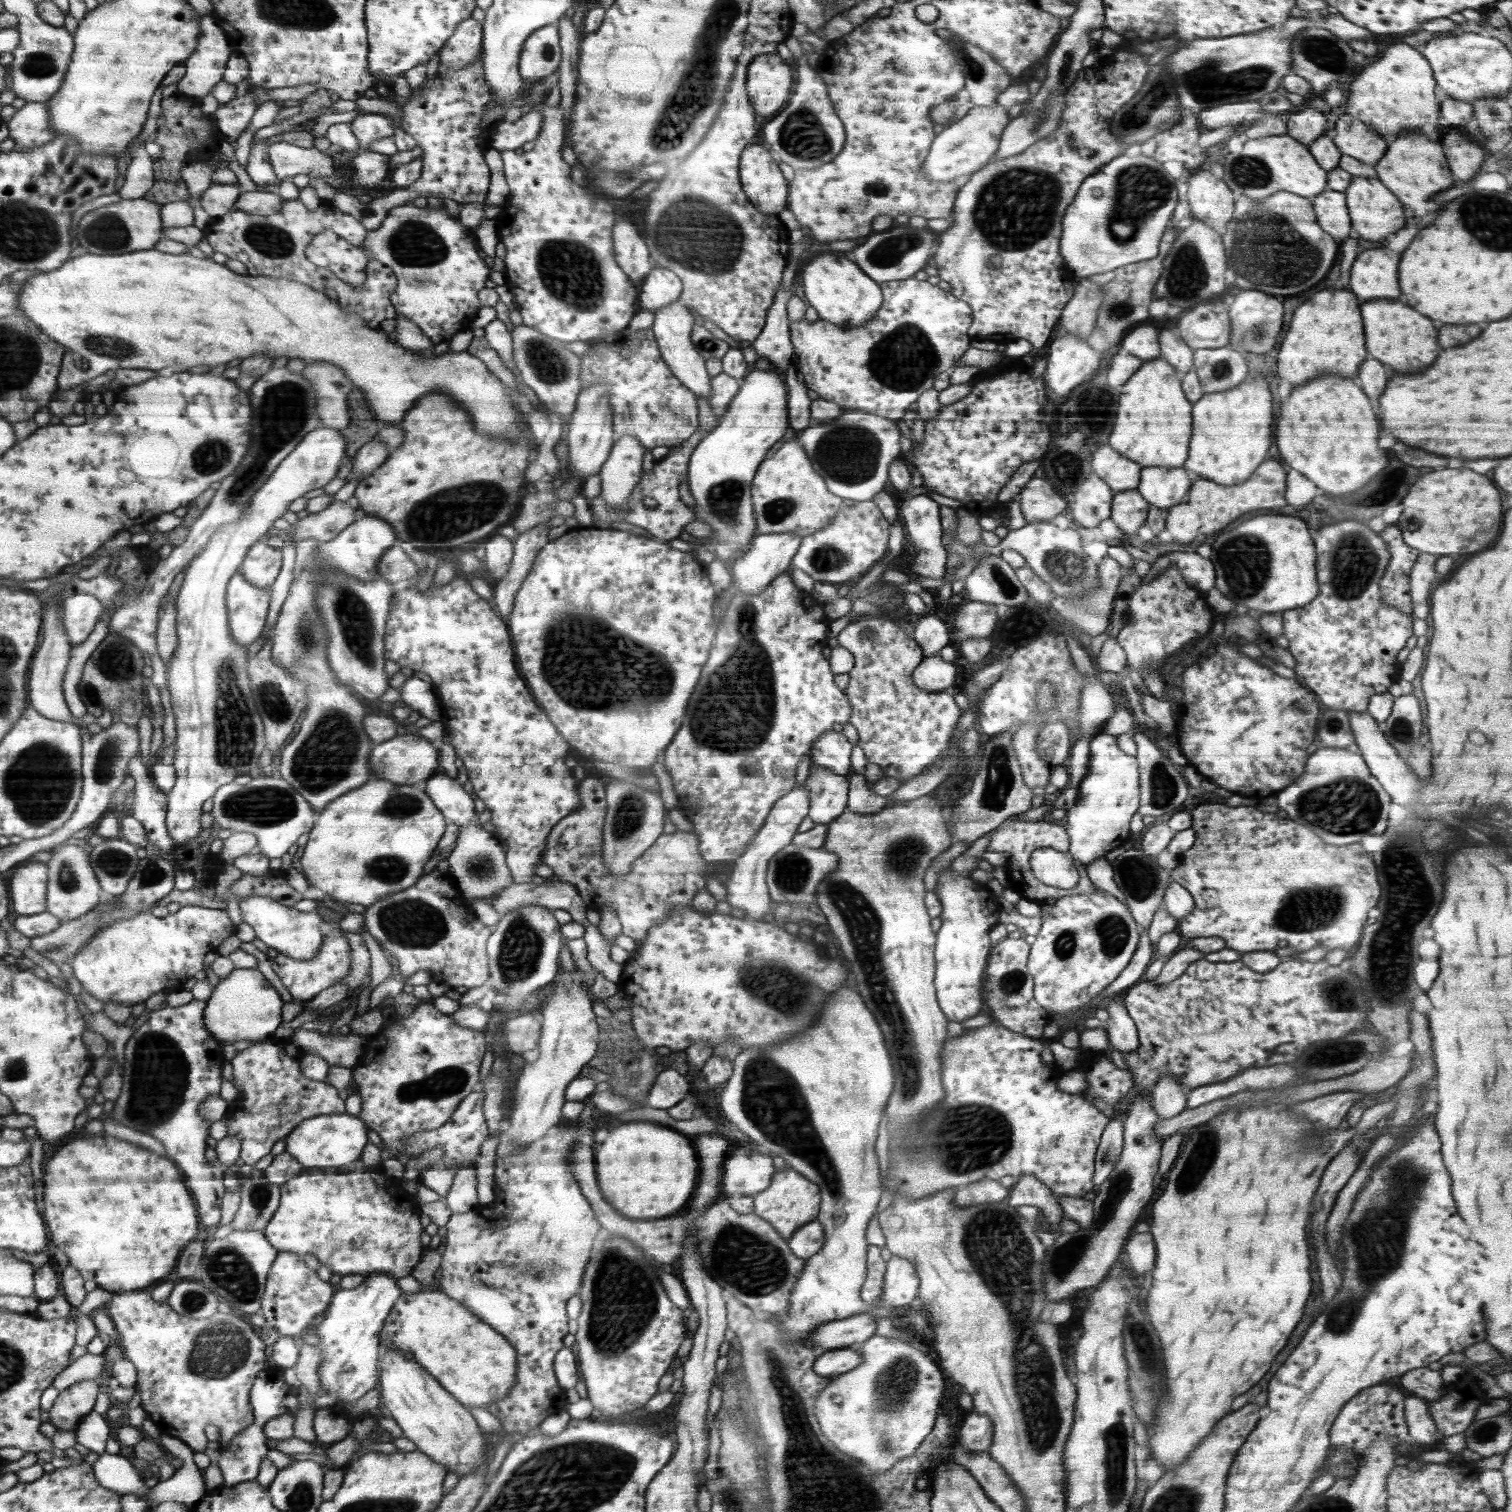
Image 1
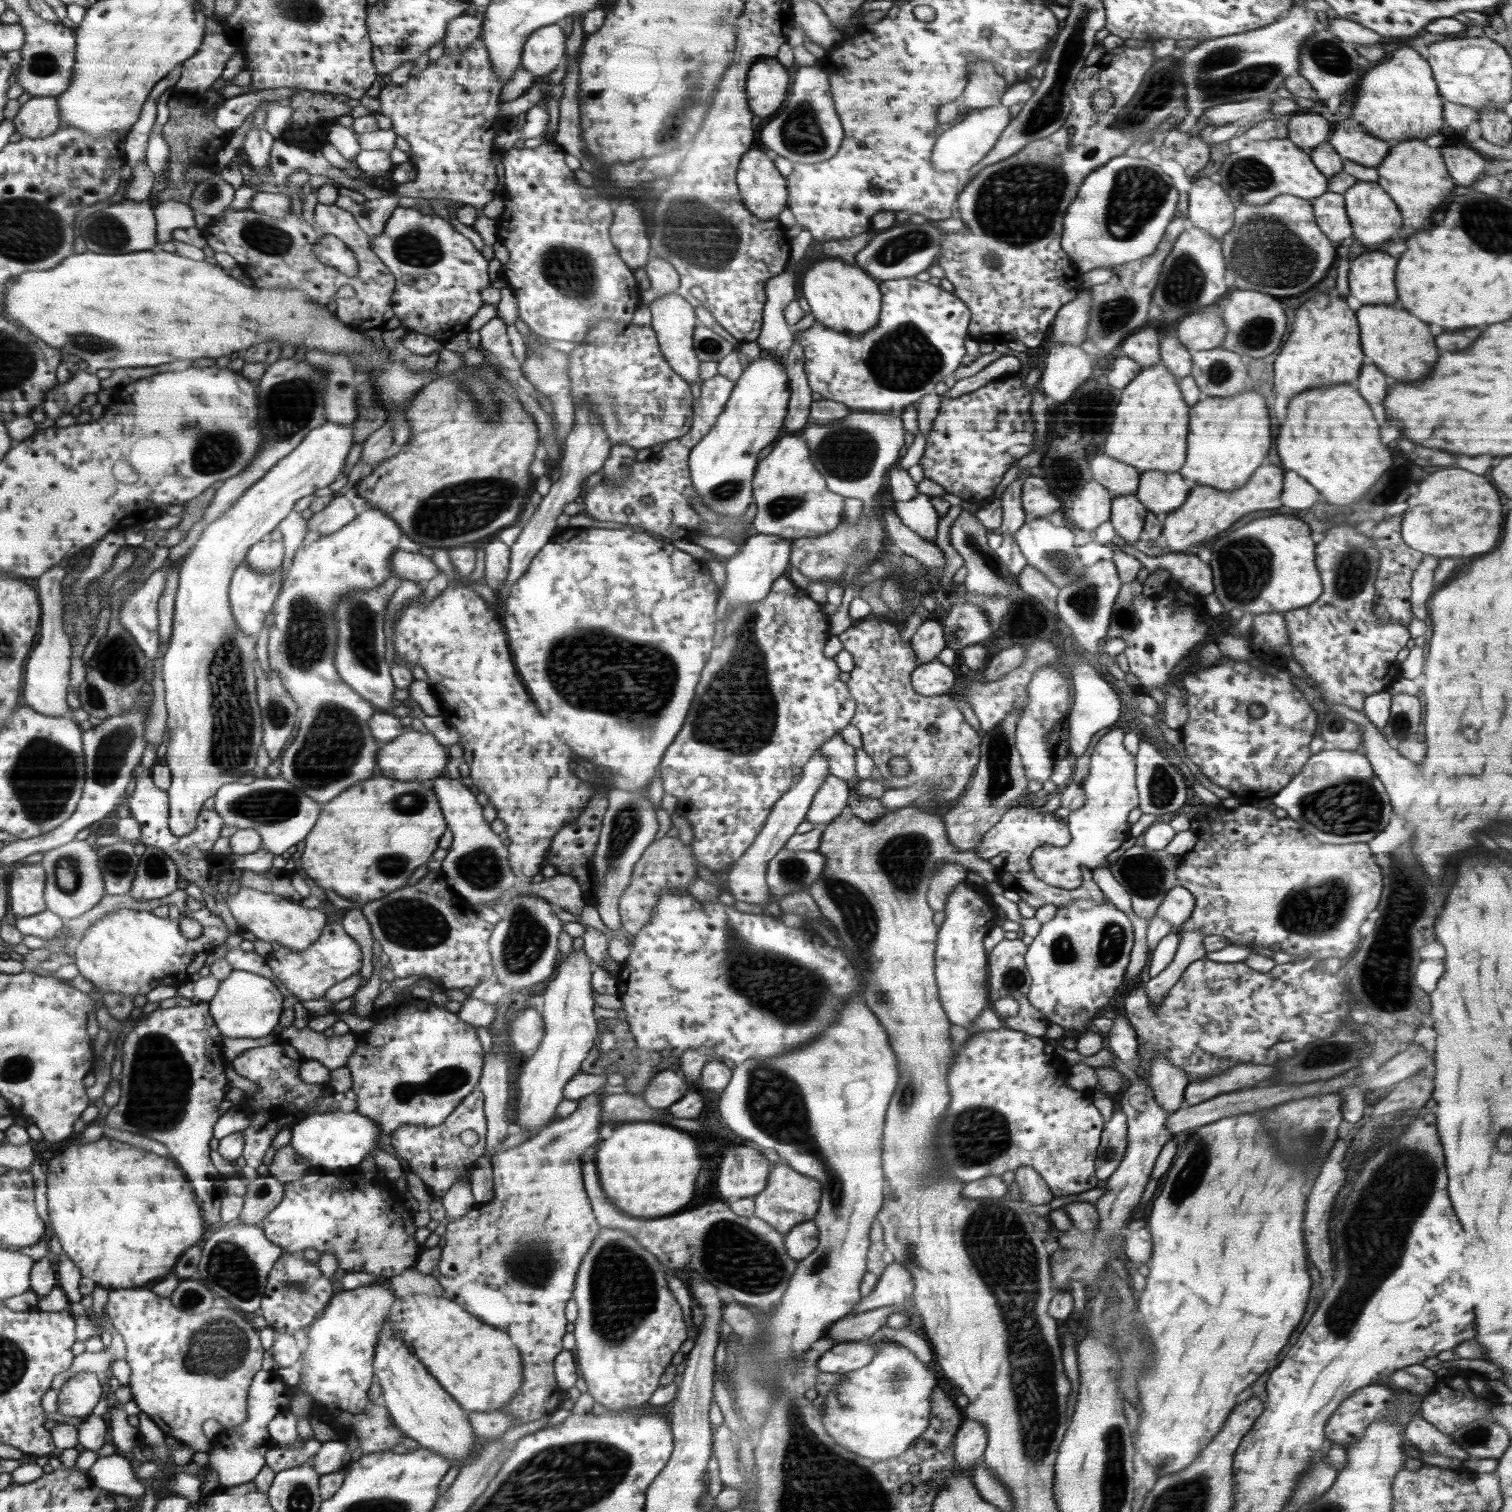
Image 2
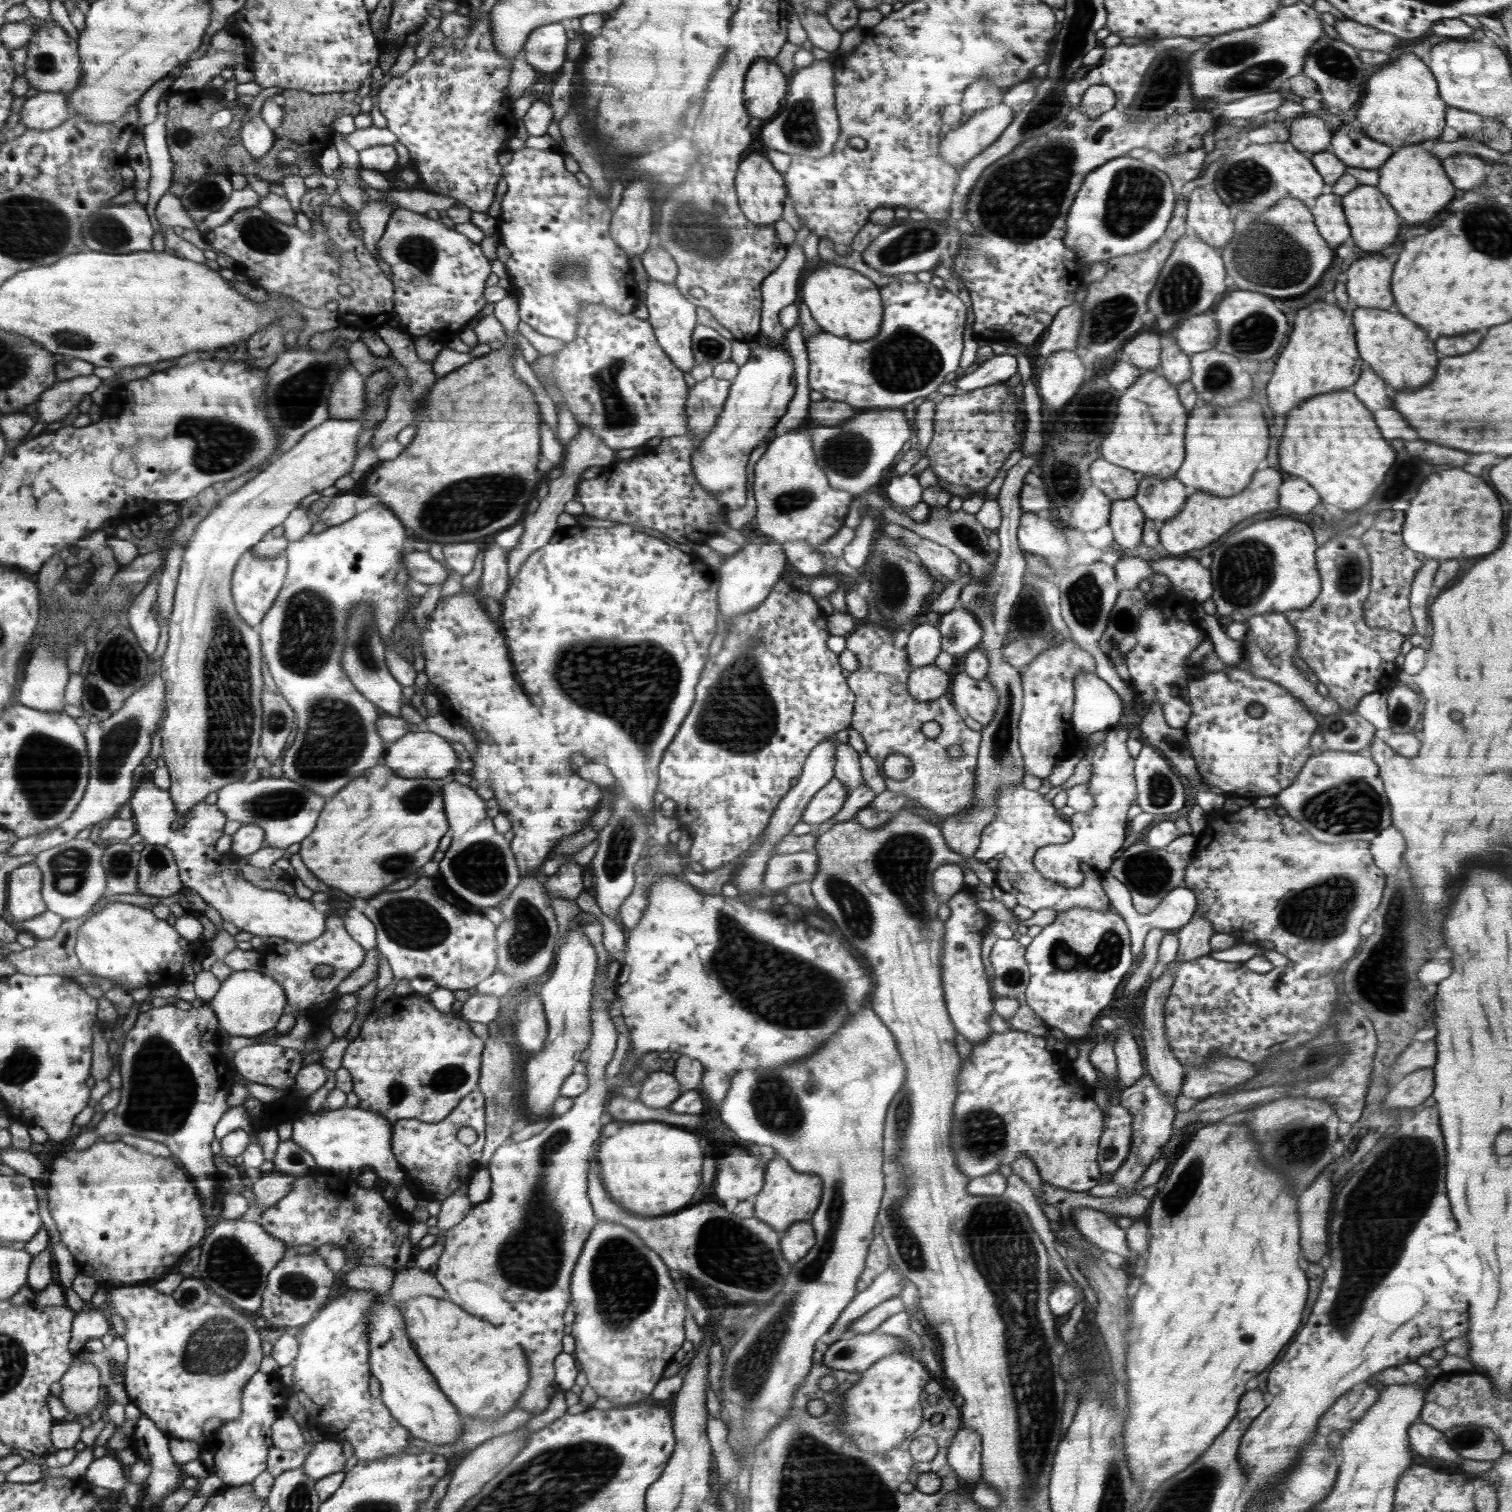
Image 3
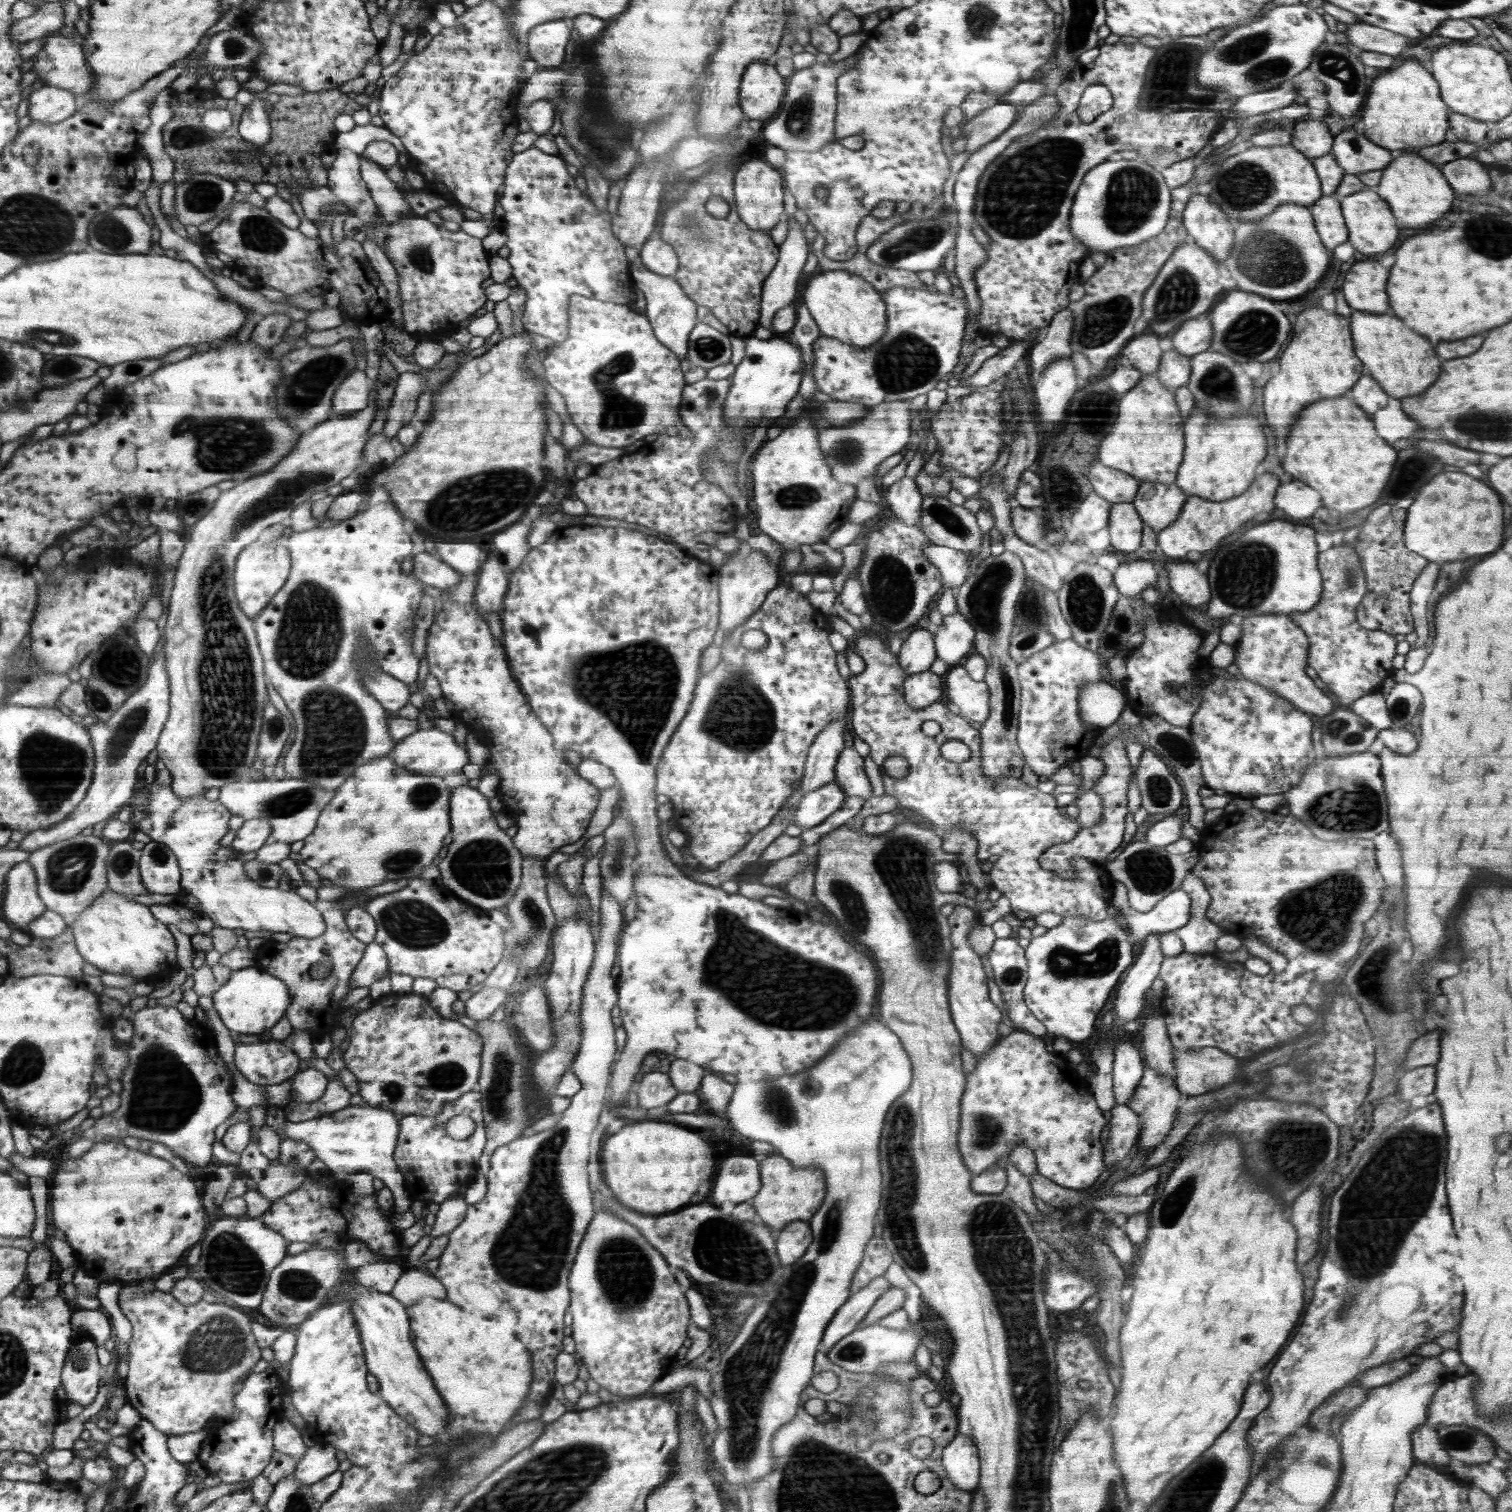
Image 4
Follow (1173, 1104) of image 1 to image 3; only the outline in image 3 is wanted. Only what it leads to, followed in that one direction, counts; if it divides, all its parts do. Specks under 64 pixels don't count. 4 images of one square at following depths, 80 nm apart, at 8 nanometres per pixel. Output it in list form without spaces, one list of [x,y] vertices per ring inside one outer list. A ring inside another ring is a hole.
[[[1196,908],[1196,913],[1190,922],[1174,933],[1179,938],[1178,956],[1175,960],[1188,962],[1209,954],[1211,951],[1209,938],[1212,938],[1216,931],[1212,929],[1211,922],[1203,918]],[[1164,971],[1155,981],[1148,984],[1148,988],[1144,991],[1144,997],[1141,1001],[1140,1008],[1143,1012],[1143,1036],[1146,1046],[1146,1072],[1150,1074],[1152,1080],[1158,1085],[1162,1094],[1167,1094],[1171,1098],[1176,1098],[1181,1092],[1181,1088],[1185,1079],[1186,1068],[1174,1056],[1166,1038],[1166,1029],[1164,1026],[1164,1004],[1167,996],[1170,996],[1171,986],[1174,982],[1174,973],[1172,971]]]

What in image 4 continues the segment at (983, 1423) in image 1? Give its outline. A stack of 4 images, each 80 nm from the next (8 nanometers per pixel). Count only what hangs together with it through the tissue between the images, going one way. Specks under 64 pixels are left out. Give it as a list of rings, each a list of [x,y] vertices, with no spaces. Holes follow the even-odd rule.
[[[958,1433],[943,1450],[942,1466],[950,1484],[958,1490],[976,1492],[980,1476],[980,1459],[975,1442]]]

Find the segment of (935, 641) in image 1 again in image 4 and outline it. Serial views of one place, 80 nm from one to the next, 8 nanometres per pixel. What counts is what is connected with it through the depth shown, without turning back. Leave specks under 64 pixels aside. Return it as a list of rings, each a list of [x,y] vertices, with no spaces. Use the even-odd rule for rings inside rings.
[[[927,629],[914,630],[905,639],[897,655],[907,677],[928,670],[937,658],[933,634]]]

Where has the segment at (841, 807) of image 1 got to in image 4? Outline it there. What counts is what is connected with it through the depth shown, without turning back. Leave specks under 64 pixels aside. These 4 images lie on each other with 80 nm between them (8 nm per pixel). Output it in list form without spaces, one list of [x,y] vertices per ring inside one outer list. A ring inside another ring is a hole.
[[[836,781],[829,782],[803,796],[803,802],[794,811],[793,823],[805,829],[818,826],[834,814],[844,802],[844,792]]]

